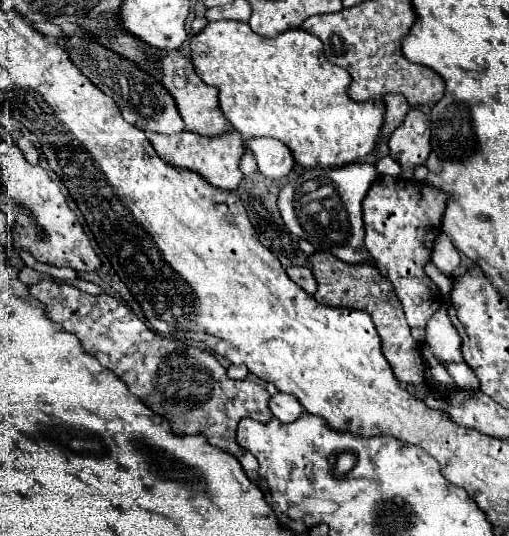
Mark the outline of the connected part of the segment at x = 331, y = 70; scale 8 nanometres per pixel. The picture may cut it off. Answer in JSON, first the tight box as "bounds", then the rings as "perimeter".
{"bounds":[189,21,385,167],"perimeter":[[[213,21],[191,37],[189,47],[195,73],[207,85],[219,89],[219,105],[225,117],[245,139],[275,137],[293,151],[301,167],[343,167],[373,151],[385,117],[383,101],[371,99],[355,103],[347,99],[347,87],[351,83],[349,73],[343,67],[331,65],[323,55],[321,41],[303,29],[289,29],[269,39],[253,33],[243,21]]]}

